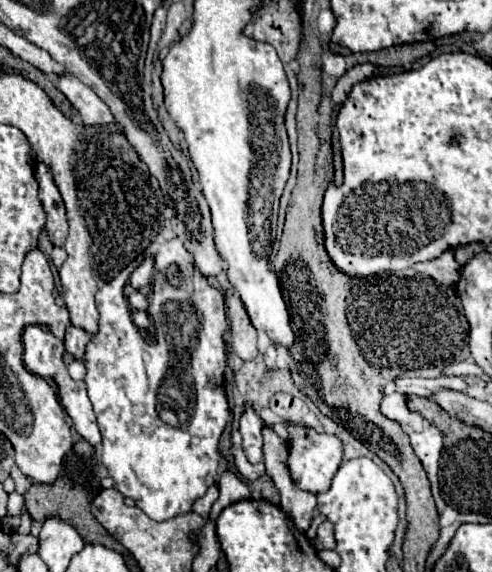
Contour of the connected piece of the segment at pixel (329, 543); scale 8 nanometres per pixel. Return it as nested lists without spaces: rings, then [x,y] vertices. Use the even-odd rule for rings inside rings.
[[[324,521],[317,530],[317,537],[311,539],[313,547],[317,551],[321,549],[333,549],[335,547],[335,537],[333,537],[333,525],[329,521]]]

